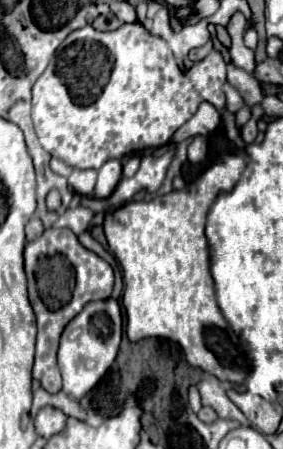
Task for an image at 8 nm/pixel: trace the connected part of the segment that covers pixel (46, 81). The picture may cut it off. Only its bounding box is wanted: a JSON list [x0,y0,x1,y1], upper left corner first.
[33,20,225,170]

